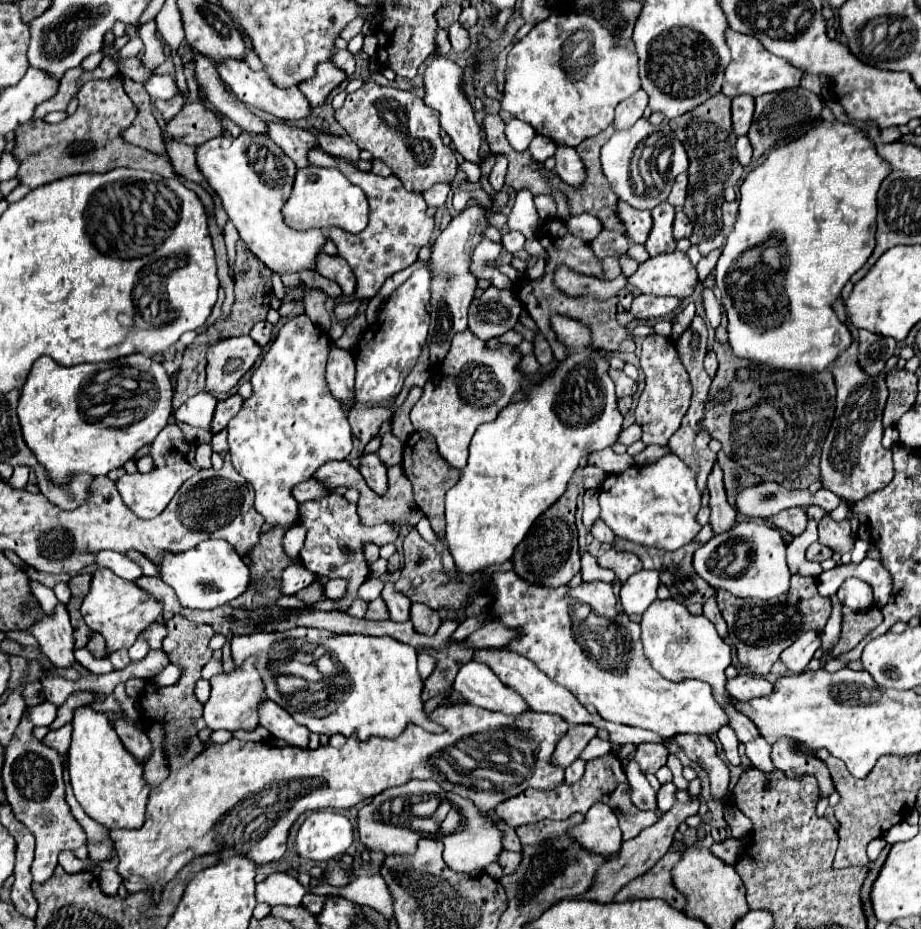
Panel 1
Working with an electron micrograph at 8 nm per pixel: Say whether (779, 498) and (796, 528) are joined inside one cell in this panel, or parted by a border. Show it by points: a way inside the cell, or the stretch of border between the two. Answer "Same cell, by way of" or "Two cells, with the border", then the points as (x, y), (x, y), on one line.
Two cells, with the border (766, 521), (780, 513), (780, 511), (790, 507), (801, 507), (806, 510)

